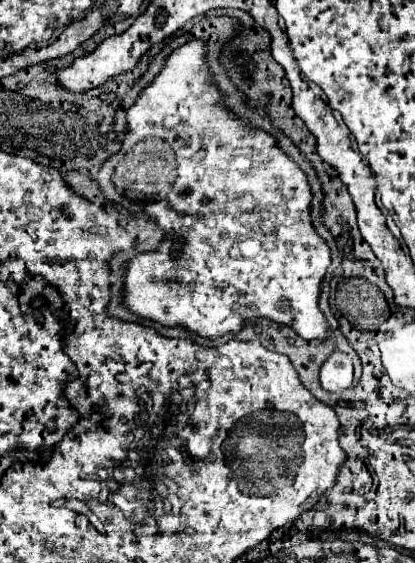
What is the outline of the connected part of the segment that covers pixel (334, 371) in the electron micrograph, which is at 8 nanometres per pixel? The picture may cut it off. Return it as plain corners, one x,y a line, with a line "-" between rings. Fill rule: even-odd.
339,350
331,352
331,356
321,366
319,380
321,380
321,386
329,392
349,388
351,380
353,380
351,358
345,352
339,352

